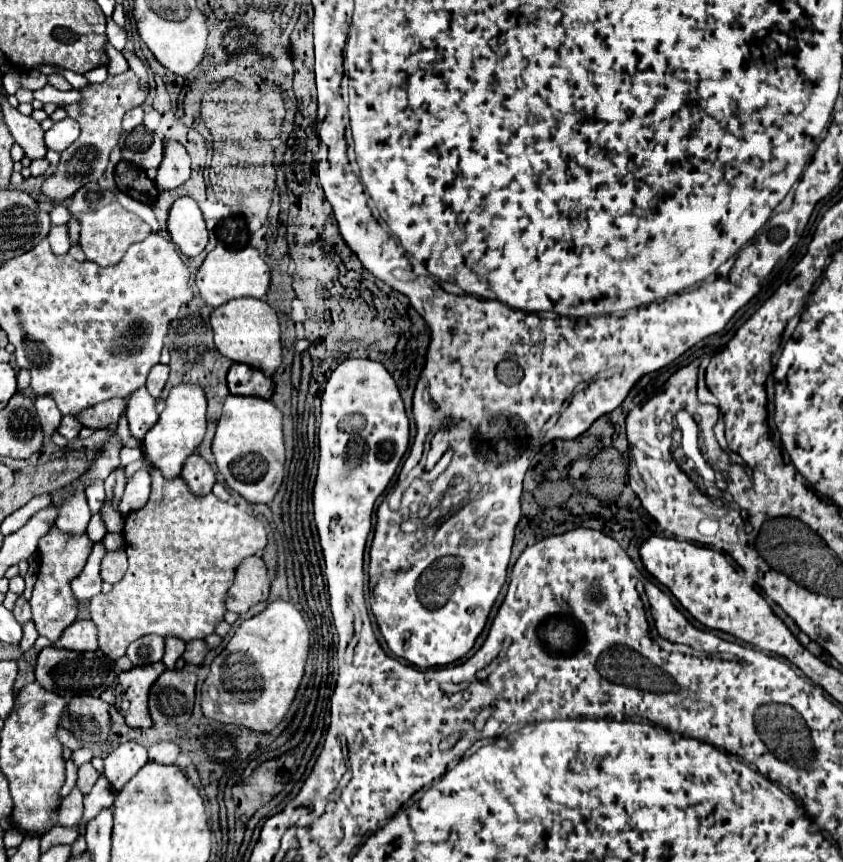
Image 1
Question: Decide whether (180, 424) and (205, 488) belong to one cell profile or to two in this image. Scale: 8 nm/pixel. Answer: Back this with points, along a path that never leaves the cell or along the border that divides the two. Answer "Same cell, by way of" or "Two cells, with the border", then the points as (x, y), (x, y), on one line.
Two cells, with the border (181, 475), (185, 460), (191, 454), (196, 453)

